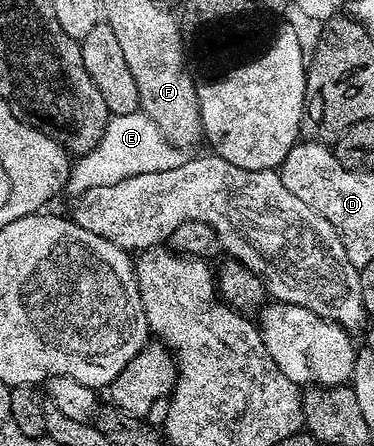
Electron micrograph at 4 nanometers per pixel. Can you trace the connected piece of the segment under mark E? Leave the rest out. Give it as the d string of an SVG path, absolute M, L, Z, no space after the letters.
M116 114L106 125L104 136L96 149L81 155L73 163L65 193L77 196L88 192L90 188L116 184L144 172L168 172L168 168L176 168L183 160L183 151L166 139L164 132L156 128L156 124L147 114Z

